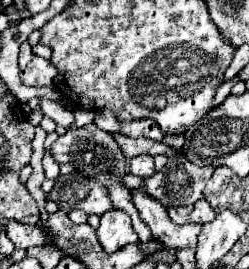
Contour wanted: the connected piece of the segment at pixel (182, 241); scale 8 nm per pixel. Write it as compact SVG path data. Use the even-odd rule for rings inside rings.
M132 190L132 204L136 206L142 222L152 230L152 236L162 240L166 248L196 248L196 238L202 230L200 224L174 224L166 208L144 190Z

